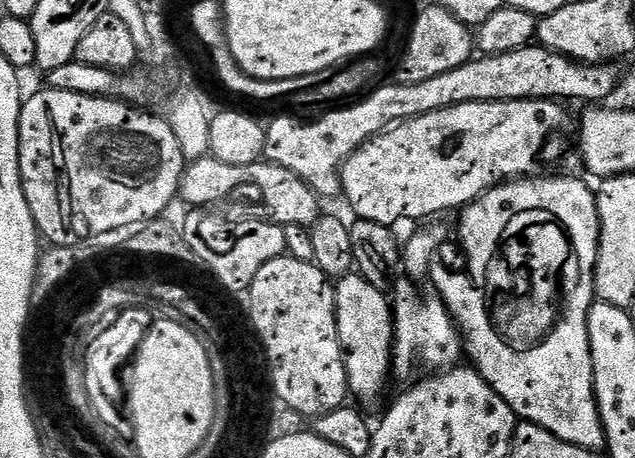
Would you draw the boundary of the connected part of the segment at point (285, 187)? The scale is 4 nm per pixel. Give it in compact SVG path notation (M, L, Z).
M207 154L189 163L180 179L179 197L194 208L212 206L215 200L224 200L231 192L244 188L244 196L249 200L247 215L254 220L268 220L271 224L289 226L297 224L301 230L311 228L312 223L322 215L321 197L307 184L302 183L294 173L277 164L257 162L248 166L230 166Z

